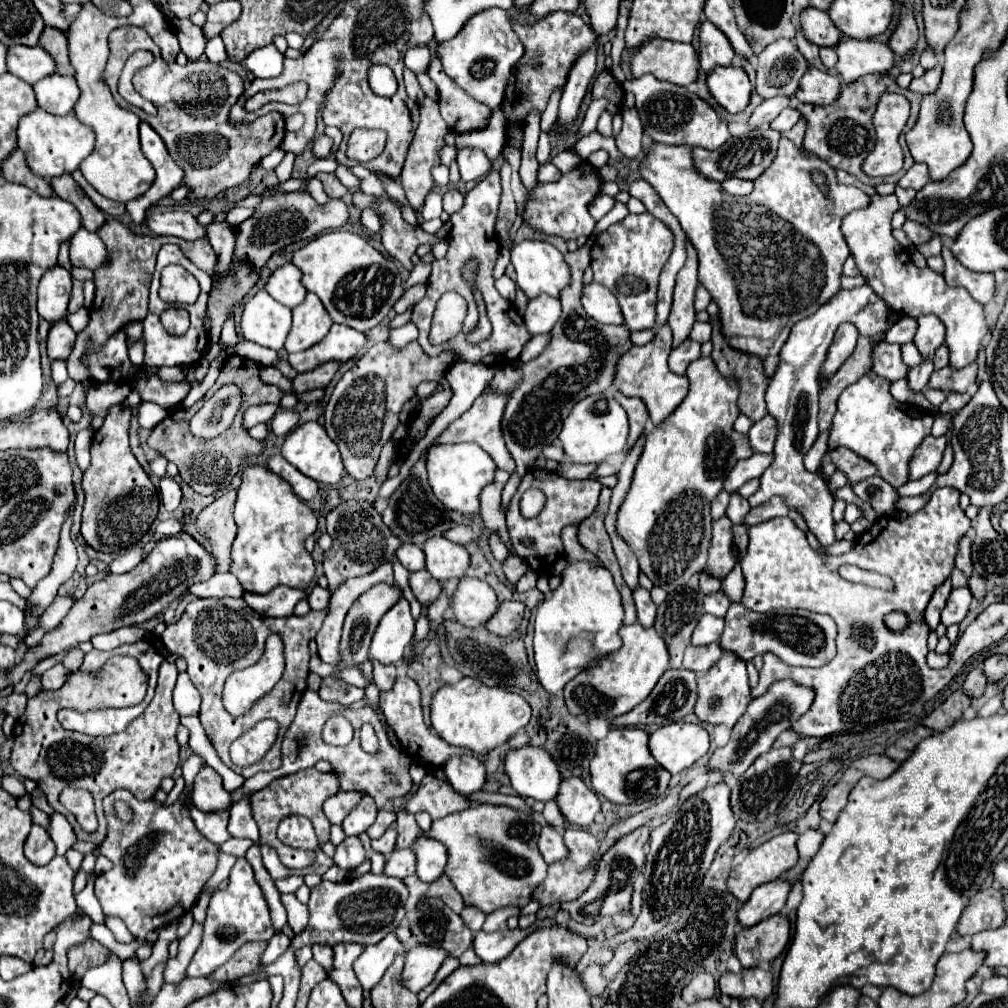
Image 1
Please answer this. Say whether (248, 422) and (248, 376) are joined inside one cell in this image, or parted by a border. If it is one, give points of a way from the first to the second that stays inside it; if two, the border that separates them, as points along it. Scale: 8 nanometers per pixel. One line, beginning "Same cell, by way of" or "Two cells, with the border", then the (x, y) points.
Two cells, with the border (239, 418), (242, 417), (242, 413), (245, 413), (245, 410), (247, 410), (248, 407), (256, 405), (265, 405), (268, 403), (278, 403)

